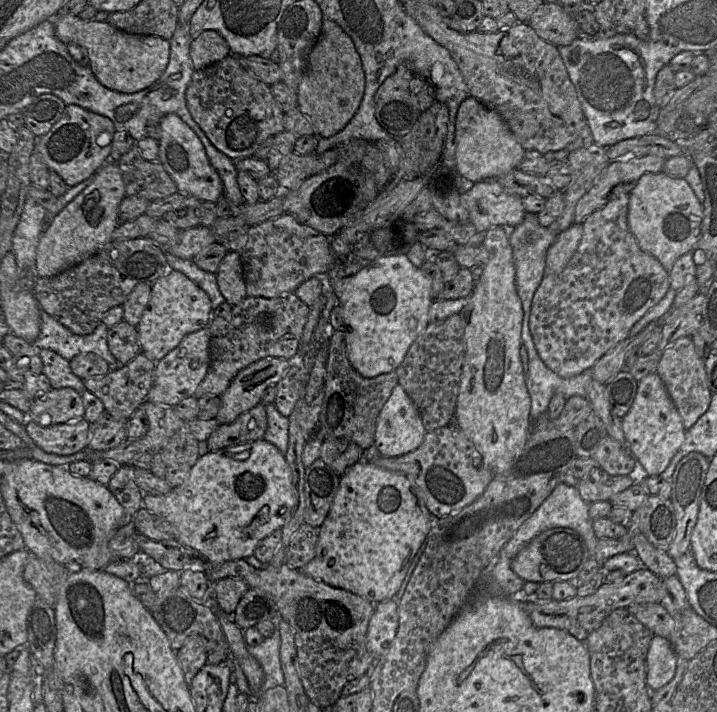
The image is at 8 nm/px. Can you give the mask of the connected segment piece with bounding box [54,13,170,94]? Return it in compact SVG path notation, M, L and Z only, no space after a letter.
M58 14L54 18L55 34L65 44L75 43L86 49L89 67L98 81L110 90L133 94L154 84L169 62L170 42L155 36L124 33L108 22L83 20L79 16Z

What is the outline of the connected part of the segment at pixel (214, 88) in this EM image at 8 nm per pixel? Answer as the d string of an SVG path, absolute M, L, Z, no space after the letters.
M228 55L205 69L194 71L186 90L187 108L212 145L233 161L252 157L269 138L285 130L284 116L275 101L271 88L243 68L239 56Z

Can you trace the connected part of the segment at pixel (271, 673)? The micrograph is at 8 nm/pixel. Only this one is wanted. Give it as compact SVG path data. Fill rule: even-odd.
M278 627L259 645L247 647L249 653L260 663L264 672L262 692L285 683L280 662L280 633Z

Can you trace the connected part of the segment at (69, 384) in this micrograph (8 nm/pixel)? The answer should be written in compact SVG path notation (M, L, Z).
M40 349L39 356L43 362L43 374L49 379L52 389L72 388L80 394L86 391L83 380L72 372L68 360L49 349Z

